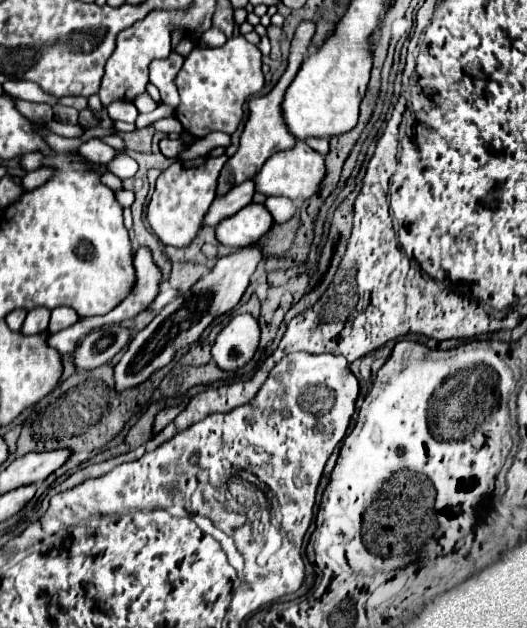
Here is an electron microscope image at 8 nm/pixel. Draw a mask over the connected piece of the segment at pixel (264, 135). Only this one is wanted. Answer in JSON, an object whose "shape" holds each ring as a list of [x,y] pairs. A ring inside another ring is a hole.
{"shape":[[[301,23],[297,27],[297,33],[295,33],[295,39],[291,43],[291,55],[289,55],[289,65],[283,73],[283,77],[279,79],[279,83],[273,87],[271,93],[263,95],[263,97],[255,97],[249,101],[249,119],[245,123],[245,129],[241,133],[241,143],[239,143],[239,149],[233,157],[229,157],[229,161],[225,163],[221,175],[219,175],[219,181],[217,181],[217,195],[225,195],[225,191],[229,191],[229,187],[235,187],[235,183],[243,183],[245,179],[253,179],[253,175],[257,175],[257,171],[261,171],[261,167],[265,165],[265,161],[275,155],[277,151],[287,151],[289,147],[295,145],[295,137],[287,131],[285,123],[283,123],[283,117],[281,117],[281,101],[283,101],[283,95],[285,95],[285,89],[291,85],[295,73],[299,71],[301,67],[301,61],[303,61],[303,55],[307,53],[307,47],[309,47],[309,41],[311,41],[311,35],[313,35],[313,29],[315,25],[313,23]]]}

